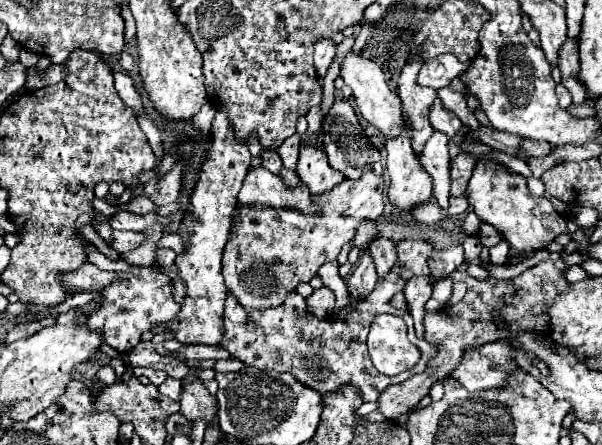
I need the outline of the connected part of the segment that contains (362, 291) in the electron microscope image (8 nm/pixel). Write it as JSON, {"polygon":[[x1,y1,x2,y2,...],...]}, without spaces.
{"polygon":[[364,252,362,262,354,268,354,272,350,274,350,278,346,280,348,292,354,300,364,300,366,296,370,296,370,292,374,290,378,278,376,278,376,270,372,266,372,260,368,258,368,252]]}

